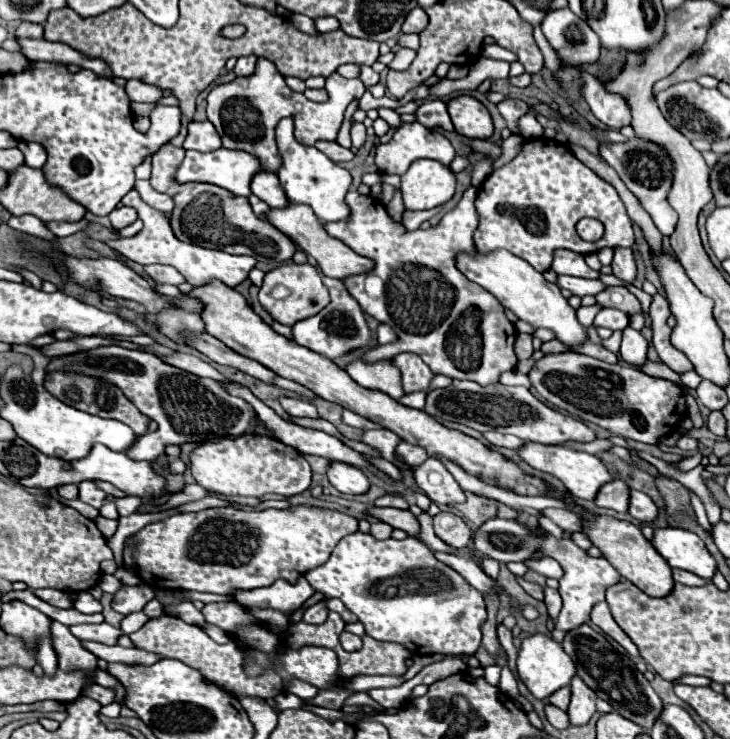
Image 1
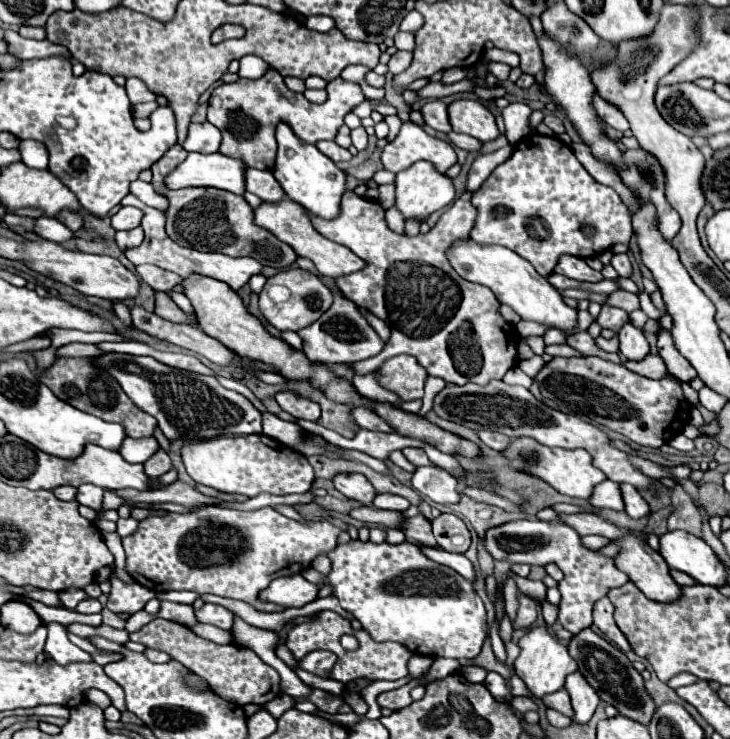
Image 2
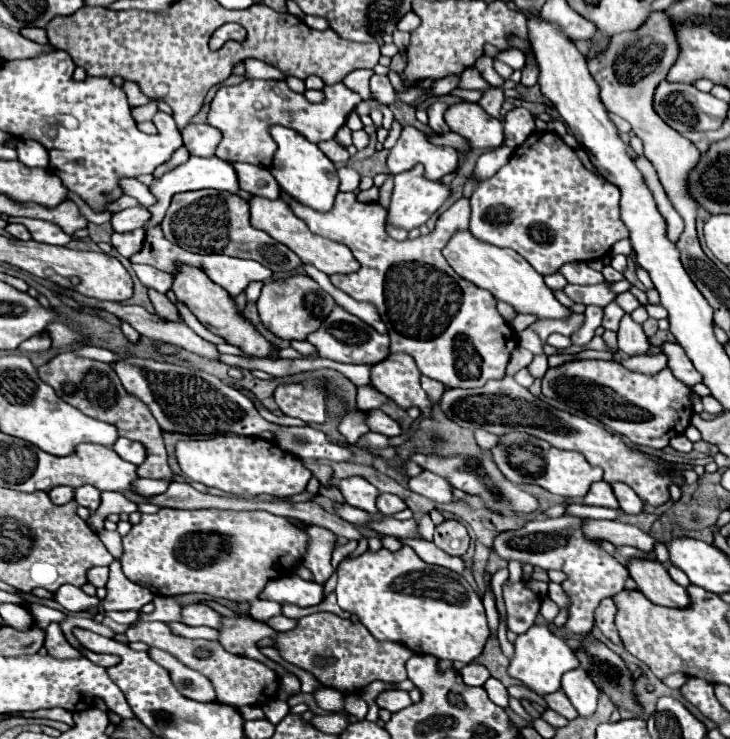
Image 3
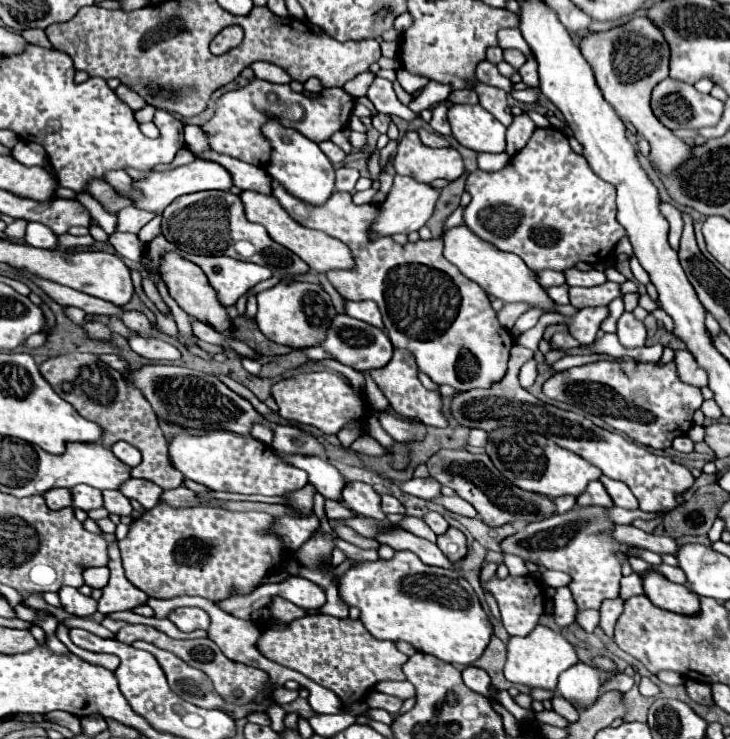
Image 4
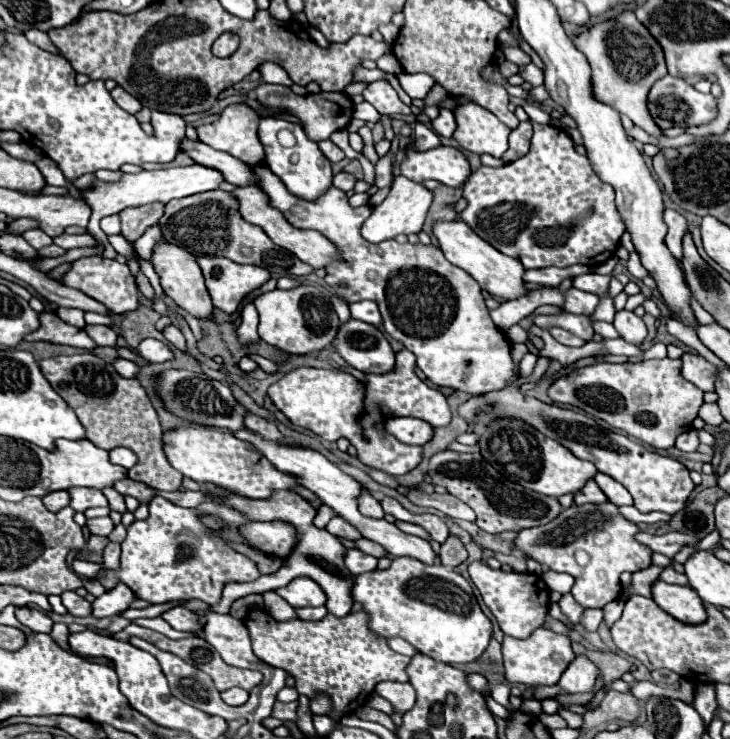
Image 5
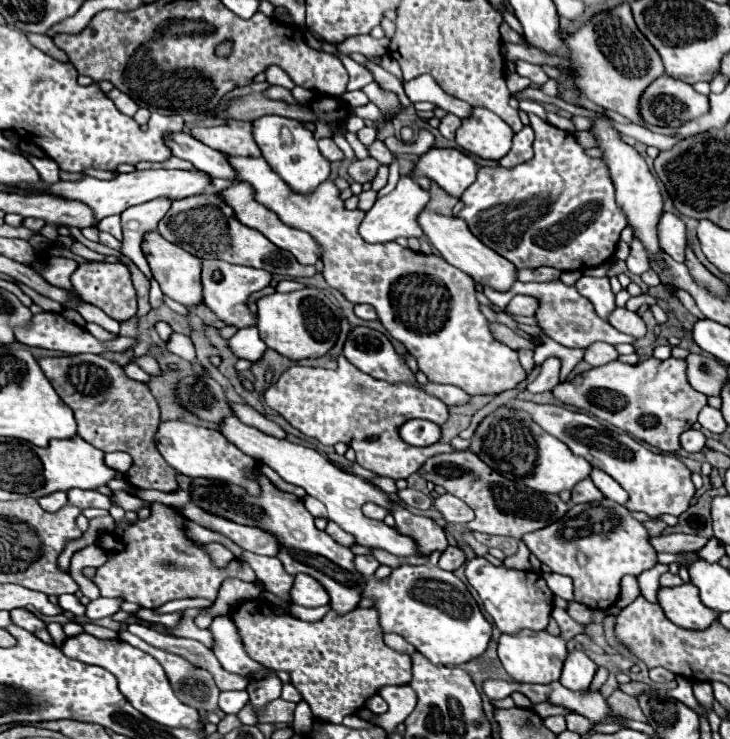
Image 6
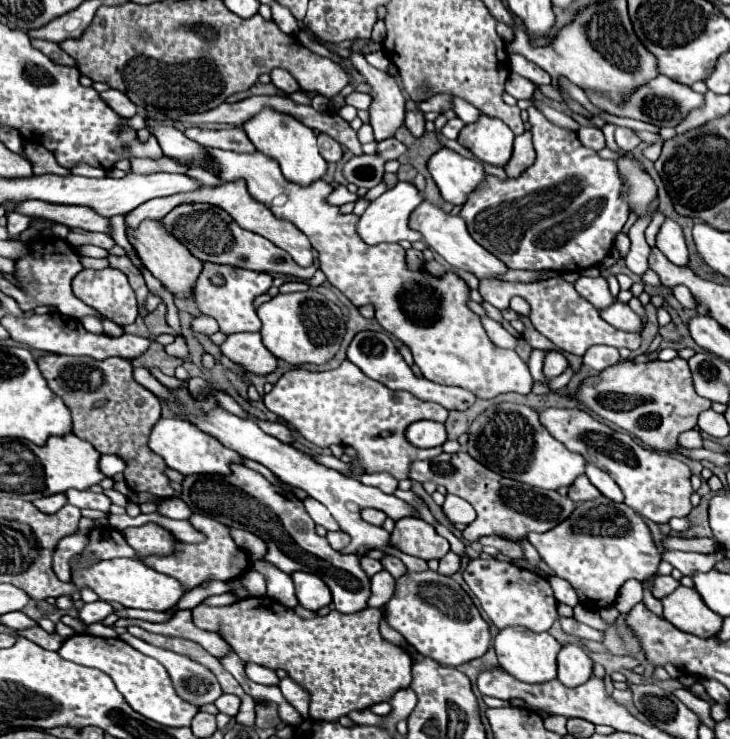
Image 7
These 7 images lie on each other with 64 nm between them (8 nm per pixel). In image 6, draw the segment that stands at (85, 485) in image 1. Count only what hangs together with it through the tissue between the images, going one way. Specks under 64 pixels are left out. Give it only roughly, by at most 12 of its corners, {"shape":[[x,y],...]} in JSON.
{"shape":[[68,490],[70,504],[80,510],[108,508],[110,498],[98,490]]}

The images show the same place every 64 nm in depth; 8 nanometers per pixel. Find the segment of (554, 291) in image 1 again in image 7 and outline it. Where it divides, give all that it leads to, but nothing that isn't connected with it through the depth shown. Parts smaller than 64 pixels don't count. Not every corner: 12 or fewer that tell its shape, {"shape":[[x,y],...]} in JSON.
{"shape":[[426,202],[412,212],[426,244],[452,268],[500,280],[508,268],[460,216]]}

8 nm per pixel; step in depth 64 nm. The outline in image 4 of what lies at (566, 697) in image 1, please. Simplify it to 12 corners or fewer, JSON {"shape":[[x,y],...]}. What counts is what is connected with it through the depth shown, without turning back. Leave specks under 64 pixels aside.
{"shape":[[562,696],[552,698],[552,708],[568,722],[578,720],[576,710]]}

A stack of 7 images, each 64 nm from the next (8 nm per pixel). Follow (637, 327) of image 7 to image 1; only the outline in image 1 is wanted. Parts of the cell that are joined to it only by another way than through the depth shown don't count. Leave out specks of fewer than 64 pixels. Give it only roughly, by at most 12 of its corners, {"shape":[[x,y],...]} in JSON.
{"shape":[[624,328],[620,358],[630,366],[646,364],[648,342]]}

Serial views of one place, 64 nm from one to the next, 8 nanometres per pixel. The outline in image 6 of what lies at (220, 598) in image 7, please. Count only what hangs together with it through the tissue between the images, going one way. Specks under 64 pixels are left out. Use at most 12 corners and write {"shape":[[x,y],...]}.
{"shape":[[204,598],[170,601],[154,609],[159,614],[181,612],[187,608],[210,607]]}

